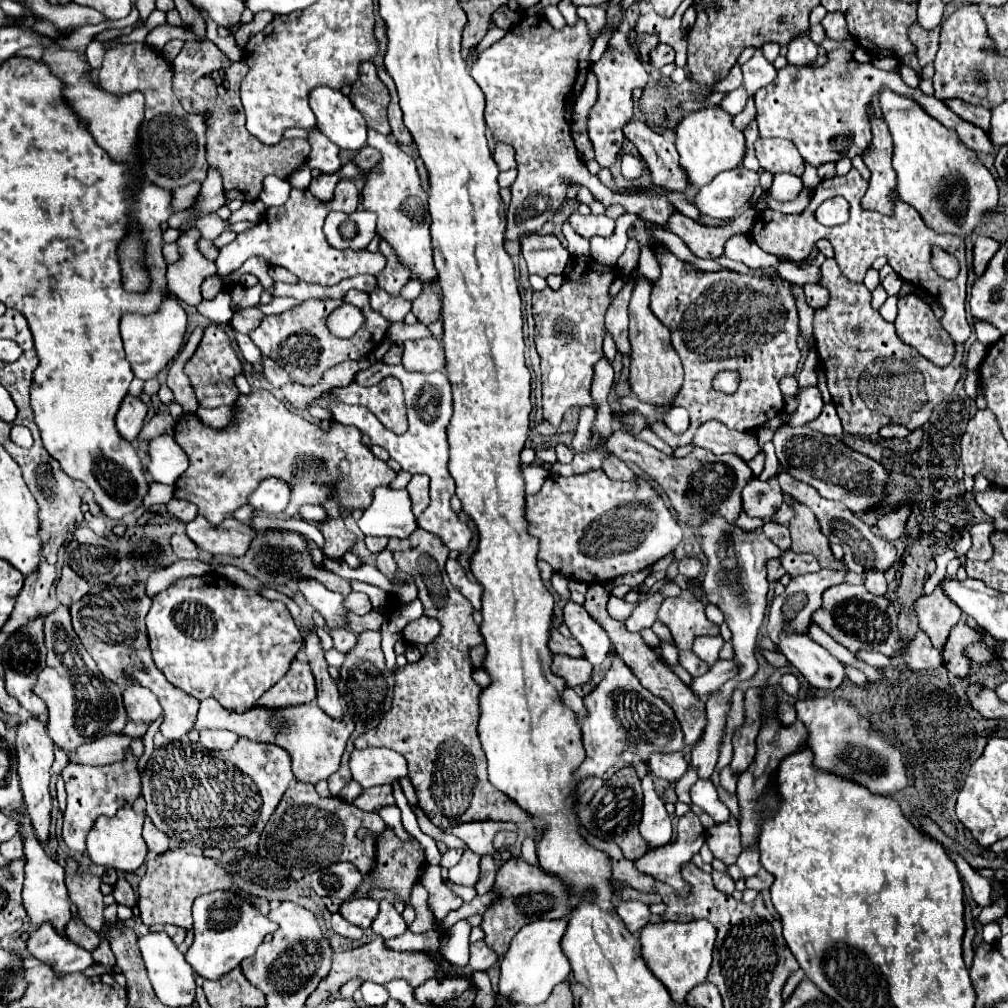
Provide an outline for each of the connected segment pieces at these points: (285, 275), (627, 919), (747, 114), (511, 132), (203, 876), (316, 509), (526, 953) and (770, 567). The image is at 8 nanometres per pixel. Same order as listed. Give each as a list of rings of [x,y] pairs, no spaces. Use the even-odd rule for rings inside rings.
[[[273,266],[269,269],[269,275],[273,281],[281,281],[281,283],[297,283],[299,279],[295,279],[295,275],[283,267]]]
[[[621,901],[619,907],[617,907],[617,911],[619,911],[619,917],[623,919],[625,927],[631,933],[635,933],[643,925],[647,925],[649,917],[651,917],[649,907],[645,903],[641,903],[641,901]]]
[[[748,99],[747,107],[745,107],[739,115],[735,115],[735,117],[733,117],[733,125],[735,125],[739,131],[743,131],[751,119],[755,119],[754,99]]]
[[[525,15],[515,29],[485,51],[477,53],[477,59],[471,63],[469,73],[485,93],[485,123],[493,141],[507,143],[515,149],[519,175],[511,185],[513,199],[507,209],[507,237],[513,241],[525,233],[539,231],[561,209],[569,183],[577,183],[587,171],[571,137],[571,121],[573,107],[587,83],[593,41],[595,39],[587,35],[587,23],[583,23],[583,19],[579,19],[573,27],[565,25],[563,29],[555,29],[543,17]]]
[[[173,849],[163,855],[151,857],[147,861],[147,873],[143,875],[139,883],[139,909],[141,909],[141,919],[143,923],[155,925],[155,923],[171,923],[183,929],[191,929],[191,905],[193,899],[217,891],[217,889],[233,889],[239,891],[233,881],[227,877],[227,873],[215,865],[213,859],[203,857],[203,855],[193,855],[187,853],[185,849]]]
[[[305,505],[305,507],[301,507],[299,517],[309,519],[309,521],[317,521],[317,523],[319,521],[327,521],[327,515],[325,515],[325,511],[319,505]]]
[[[539,919],[523,927],[515,939],[511,939],[509,951],[501,959],[501,979],[499,979],[499,995],[505,997],[509,1003],[521,1005],[539,1005],[543,1003],[553,987],[567,979],[571,967],[567,957],[559,947],[559,939],[563,937],[567,927],[567,919],[545,921]]]
[[[769,559],[767,561],[767,579],[769,581],[779,581],[785,575],[785,569],[779,559]]]

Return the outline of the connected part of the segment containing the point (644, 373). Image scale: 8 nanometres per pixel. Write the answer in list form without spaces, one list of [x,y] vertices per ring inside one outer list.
[[[637,269],[631,275],[631,281],[635,283],[631,303],[629,303],[629,343],[631,343],[631,389],[637,393],[637,397],[643,403],[649,405],[669,405],[673,395],[679,391],[683,383],[683,367],[681,361],[671,347],[669,341],[669,329],[655,319],[651,307],[649,307],[649,295],[651,295],[651,281],[637,273]]]

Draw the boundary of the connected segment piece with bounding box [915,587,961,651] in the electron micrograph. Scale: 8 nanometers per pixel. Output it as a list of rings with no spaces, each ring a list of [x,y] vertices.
[[[937,587],[929,595],[921,595],[915,601],[915,615],[919,621],[919,629],[923,629],[935,649],[943,649],[943,643],[947,641],[947,635],[951,633],[951,627],[961,617],[961,611],[951,599]]]

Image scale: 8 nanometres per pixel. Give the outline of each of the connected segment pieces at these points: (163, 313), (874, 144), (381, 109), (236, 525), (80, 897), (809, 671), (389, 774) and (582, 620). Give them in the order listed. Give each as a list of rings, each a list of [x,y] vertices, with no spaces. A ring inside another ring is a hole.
[[[173,293],[167,295],[161,309],[153,315],[123,315],[121,319],[121,339],[125,345],[127,361],[137,379],[153,379],[161,369],[167,367],[169,361],[175,359],[183,345],[183,333],[187,329],[187,317],[183,307],[179,305]]]
[[[869,107],[867,113],[871,119],[873,139],[861,157],[867,165],[867,169],[871,171],[871,179],[869,179],[869,189],[861,199],[861,205],[865,209],[873,209],[883,215],[891,215],[893,205],[891,205],[889,193],[891,193],[891,189],[895,189],[895,183],[897,183],[897,175],[891,165],[893,141],[891,141],[891,133],[887,131],[887,123],[883,123],[883,119],[875,115],[873,107]]]
[[[371,61],[361,63],[359,67],[359,79],[351,85],[349,95],[353,107],[365,117],[367,125],[383,135],[389,135],[389,123],[387,123],[387,103],[389,103],[389,91],[379,81],[375,73],[375,65]]]
[[[197,515],[185,527],[191,541],[211,555],[239,557],[249,549],[249,543],[255,537],[255,531],[251,531],[249,525],[231,517],[219,525],[211,525],[207,519],[203,519],[203,515]]]
[[[89,873],[67,875],[69,899],[77,907],[81,919],[95,931],[103,927],[103,895],[101,895],[101,879]]]
[[[781,635],[779,651],[789,659],[793,667],[801,671],[807,683],[815,689],[833,691],[845,677],[843,665],[821,645],[811,641],[809,635]]]
[[[355,749],[355,755],[351,757],[351,773],[363,789],[369,789],[405,777],[407,761],[391,749]]]
[[[567,601],[563,607],[563,621],[573,633],[573,637],[581,643],[585,649],[585,659],[593,665],[601,665],[611,649],[609,637],[605,631],[587,615],[583,605],[577,605],[573,601]]]

